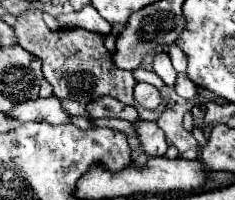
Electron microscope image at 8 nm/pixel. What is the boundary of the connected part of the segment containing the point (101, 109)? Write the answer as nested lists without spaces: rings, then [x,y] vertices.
[[[102,97],[98,101],[92,101],[88,107],[88,113],[92,119],[100,119],[100,117],[116,117],[116,119],[124,119],[124,121],[136,121],[138,113],[134,107],[122,105],[120,101],[114,101],[110,97]]]

